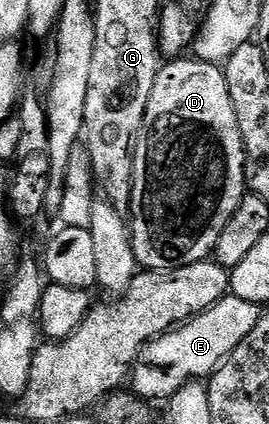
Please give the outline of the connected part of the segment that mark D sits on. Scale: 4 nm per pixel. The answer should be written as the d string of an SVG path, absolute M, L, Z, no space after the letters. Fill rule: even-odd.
M172 59L161 64L154 79L154 91L150 91L144 134L140 136L134 159L130 228L132 250L141 270L181 269L190 263L209 260L222 227L230 223L246 195L242 131L238 131L238 115L234 115L224 70L210 61L184 60Z

